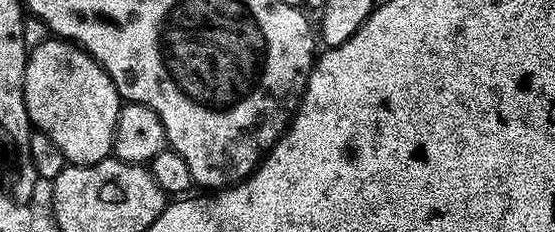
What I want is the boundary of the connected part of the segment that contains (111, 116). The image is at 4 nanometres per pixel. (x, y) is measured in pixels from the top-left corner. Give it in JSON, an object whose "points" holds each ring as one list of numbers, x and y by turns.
{"points":[[60,39,32,46,23,91,32,128,47,135,63,151,66,162,100,165,112,154,123,98,105,68,86,49]]}

